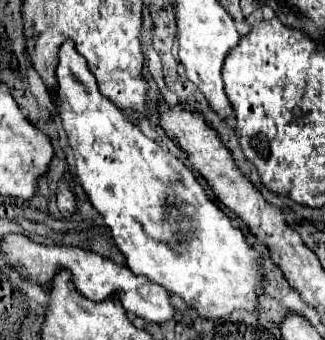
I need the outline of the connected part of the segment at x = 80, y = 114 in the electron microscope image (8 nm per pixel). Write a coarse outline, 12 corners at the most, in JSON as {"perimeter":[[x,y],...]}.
{"perimeter":[[70,41],[54,107],[128,269],[200,317],[258,307],[260,255],[102,97]]}

